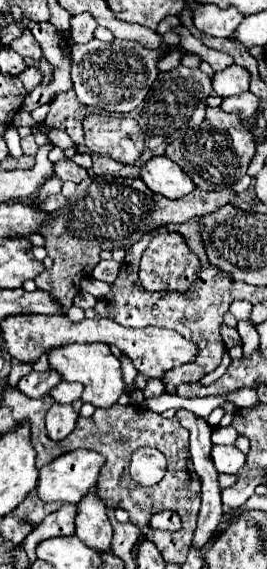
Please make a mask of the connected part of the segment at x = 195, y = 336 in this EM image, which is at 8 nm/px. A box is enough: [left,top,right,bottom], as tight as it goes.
[94,217,236,393]

